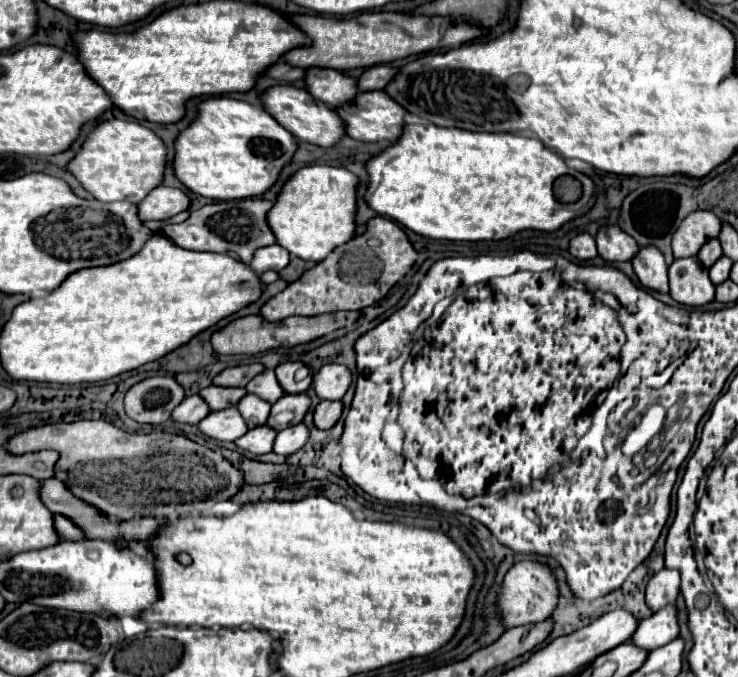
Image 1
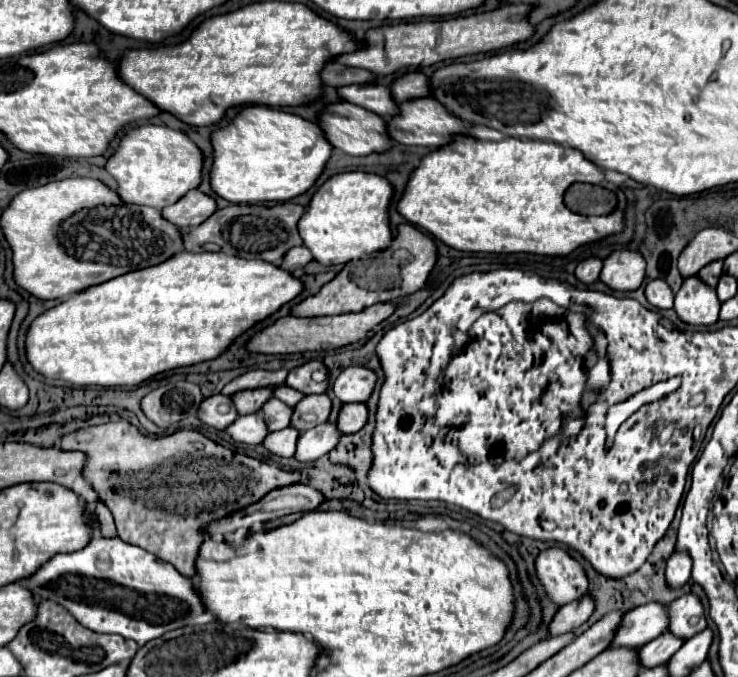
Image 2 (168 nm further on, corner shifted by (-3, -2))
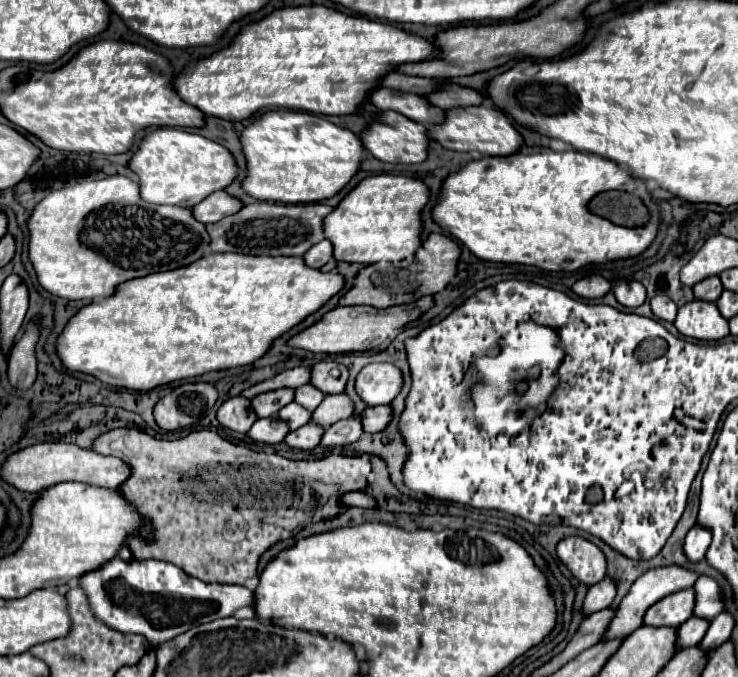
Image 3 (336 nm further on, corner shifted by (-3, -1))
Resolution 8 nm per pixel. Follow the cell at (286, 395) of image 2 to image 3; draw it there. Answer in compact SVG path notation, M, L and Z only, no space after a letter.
M302 385L302 387L298 387L296 389L296 403L298 405L302 405L302 407L306 407L308 411L314 411L320 403L322 403L322 397L324 397L324 393L318 389L318 387L314 387L314 385Z

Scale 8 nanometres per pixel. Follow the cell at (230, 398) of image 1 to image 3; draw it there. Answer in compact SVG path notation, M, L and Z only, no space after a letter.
M276 389L254 397L252 407L258 417L272 417L292 401L294 401L294 389Z

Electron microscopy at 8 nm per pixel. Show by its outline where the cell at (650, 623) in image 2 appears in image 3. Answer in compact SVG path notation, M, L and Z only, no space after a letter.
M688 587L654 603L646 611L644 623L654 627L678 627L692 617L692 611L694 611L694 587Z

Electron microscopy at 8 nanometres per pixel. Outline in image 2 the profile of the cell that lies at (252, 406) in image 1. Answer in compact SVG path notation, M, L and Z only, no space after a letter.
M270 398L270 402L266 402L266 406L262 406L262 414L266 418L268 430L274 432L274 430L282 430L290 424L292 408L286 406L284 402L276 400L276 398Z

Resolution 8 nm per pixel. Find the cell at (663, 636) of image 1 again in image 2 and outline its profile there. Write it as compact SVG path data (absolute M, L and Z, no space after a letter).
M694 594L680 596L668 604L668 632L688 640L706 628L704 608Z

